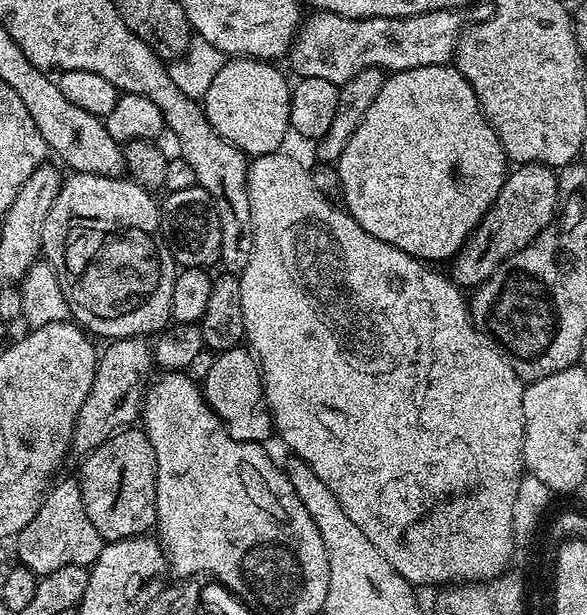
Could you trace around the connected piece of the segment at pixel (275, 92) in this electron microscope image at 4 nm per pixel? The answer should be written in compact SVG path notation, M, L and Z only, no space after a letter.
M232 57L224 61L221 72L209 84L209 92L201 99L209 124L248 156L276 153L291 130L292 83L275 66L258 58Z

